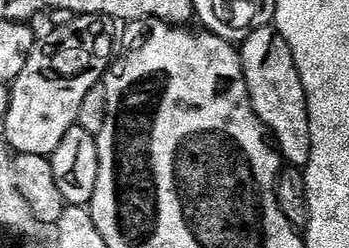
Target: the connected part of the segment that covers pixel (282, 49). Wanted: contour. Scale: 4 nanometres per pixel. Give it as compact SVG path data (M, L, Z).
M274 24L262 25L241 43L241 56L251 106L273 138L280 158L286 164L306 166L311 146L307 96L289 43Z

